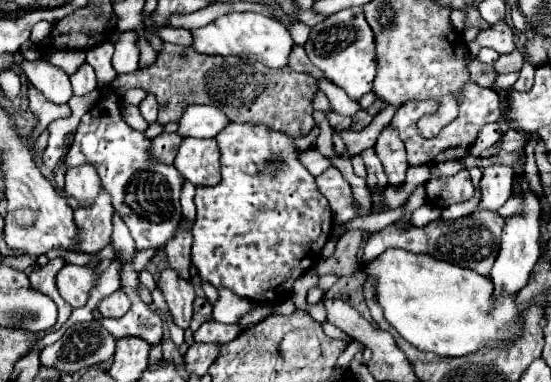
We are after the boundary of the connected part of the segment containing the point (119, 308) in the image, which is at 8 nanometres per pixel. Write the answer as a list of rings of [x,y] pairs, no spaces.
[[[118,290],[118,292],[114,292],[112,296],[108,296],[106,300],[102,300],[102,304],[100,304],[100,312],[102,312],[102,316],[106,316],[106,318],[122,318],[128,310],[130,310],[130,306],[132,306],[132,302],[130,302],[130,298],[126,296],[126,292],[122,292],[122,290]]]

